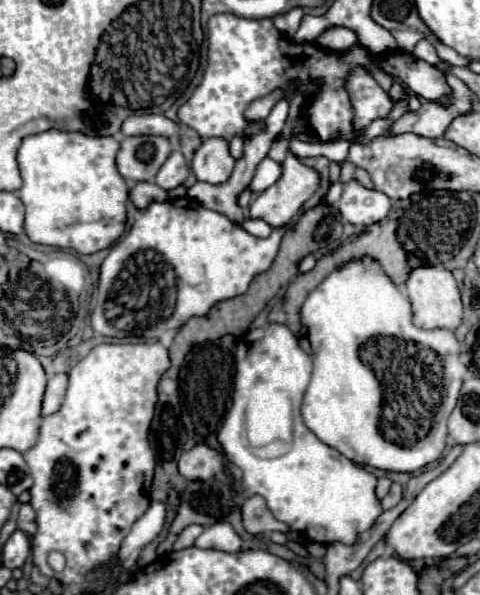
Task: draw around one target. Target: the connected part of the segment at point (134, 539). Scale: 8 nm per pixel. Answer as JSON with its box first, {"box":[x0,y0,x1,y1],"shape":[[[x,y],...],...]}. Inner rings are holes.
{"box":[118,502,166,566],"shape":[[[152,502],[150,508],[146,510],[146,514],[140,516],[140,518],[134,522],[130,534],[124,538],[122,548],[120,548],[120,552],[118,552],[120,562],[122,562],[124,566],[130,566],[130,564],[136,560],[136,556],[140,554],[140,550],[142,550],[146,544],[150,544],[150,542],[160,534],[162,524],[164,524],[164,516],[166,516],[164,504],[162,504],[162,502]]]}

